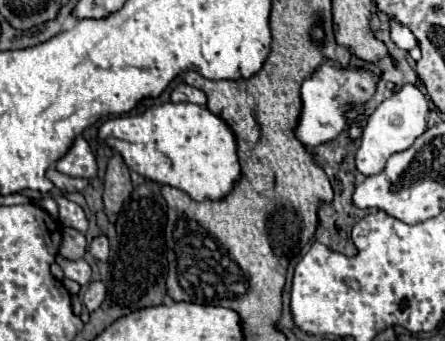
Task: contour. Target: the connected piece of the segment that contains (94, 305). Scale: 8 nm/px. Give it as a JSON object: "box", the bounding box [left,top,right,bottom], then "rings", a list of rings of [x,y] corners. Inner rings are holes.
{"box":[82,281,106,313],"rings":[[[94,281],[94,283],[88,285],[82,301],[84,301],[86,309],[92,313],[94,309],[98,309],[98,307],[102,305],[104,297],[106,297],[106,287],[104,287],[104,283],[102,283],[102,281]]]}

